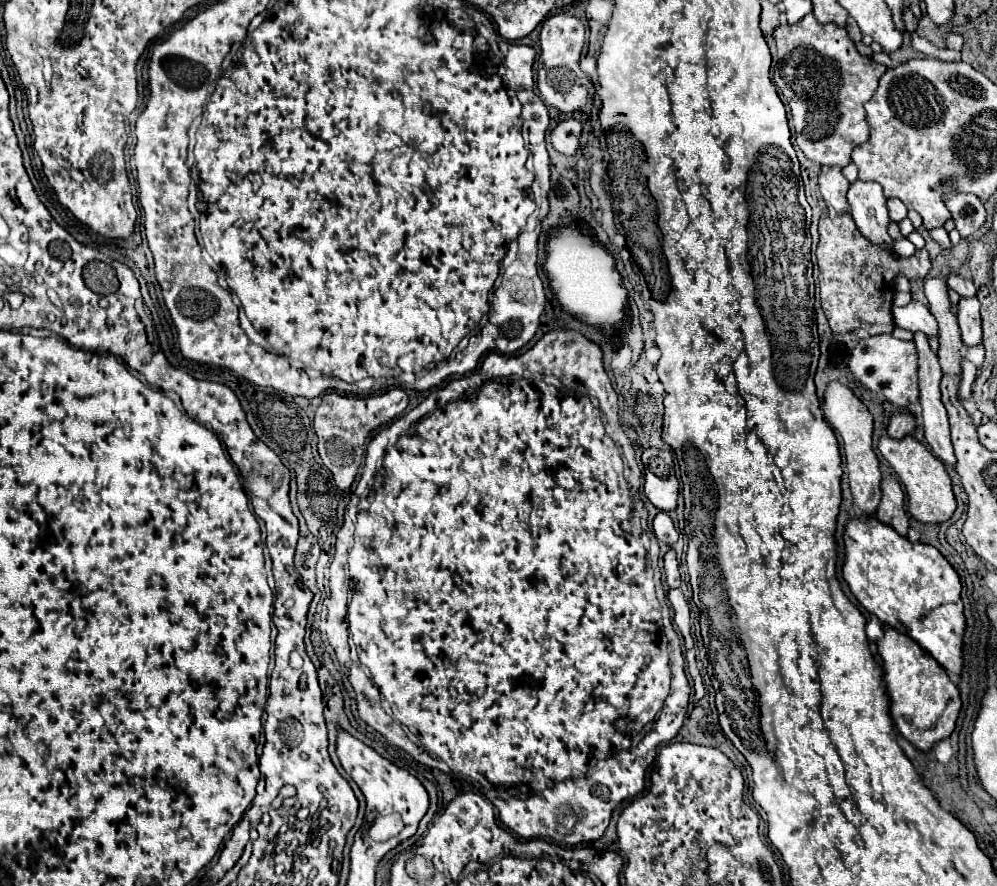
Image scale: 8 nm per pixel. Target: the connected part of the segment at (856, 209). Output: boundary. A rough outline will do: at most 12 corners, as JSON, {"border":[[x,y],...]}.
{"border":[[855,180],[847,200],[859,232],[893,250],[877,182]]}

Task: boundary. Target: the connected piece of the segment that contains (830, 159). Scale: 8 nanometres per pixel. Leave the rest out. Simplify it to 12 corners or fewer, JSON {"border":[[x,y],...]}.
{"border":[[813,14],[777,26],[795,144],[847,166],[887,66]]}

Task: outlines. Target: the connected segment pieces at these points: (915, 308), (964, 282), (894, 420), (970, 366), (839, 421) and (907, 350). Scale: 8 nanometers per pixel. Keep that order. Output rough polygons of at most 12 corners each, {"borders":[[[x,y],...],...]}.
{"borders":[[[921,302],[893,314],[899,328],[939,336],[935,316]],[[959,274],[947,280],[961,298],[975,296],[975,284]],[[895,412],[887,434],[897,440],[915,430],[915,418],[909,412]],[[961,358],[959,400],[971,396],[975,382],[975,364]],[[839,382],[823,404],[841,434],[853,504],[873,516],[881,470],[873,416]],[[861,338],[849,368],[901,410],[919,402],[917,350]]]}

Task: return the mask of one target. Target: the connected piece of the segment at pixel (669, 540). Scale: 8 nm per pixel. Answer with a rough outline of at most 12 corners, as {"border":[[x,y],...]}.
{"border":[[659,512],[653,530],[661,542],[673,546],[679,538],[667,512]]}

